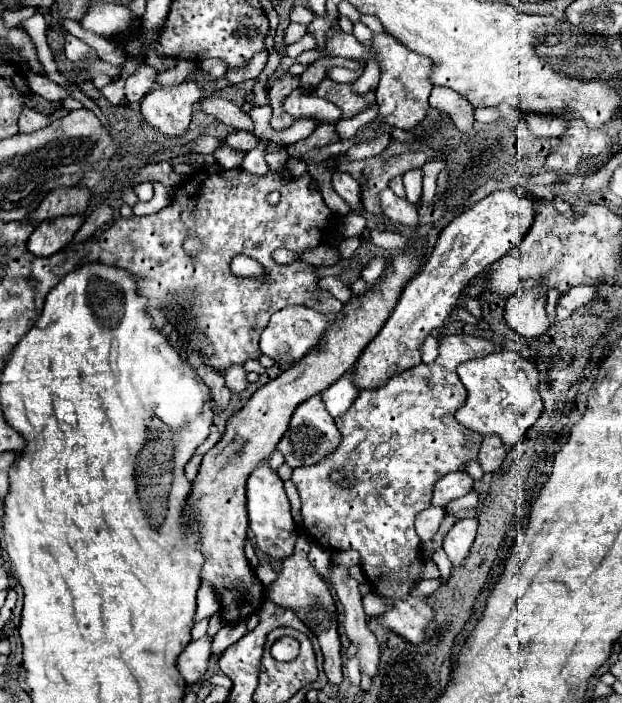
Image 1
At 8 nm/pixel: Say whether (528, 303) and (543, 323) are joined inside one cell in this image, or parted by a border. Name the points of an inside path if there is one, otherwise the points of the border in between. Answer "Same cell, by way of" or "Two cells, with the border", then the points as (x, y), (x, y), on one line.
Same cell, by way of (537, 323)

